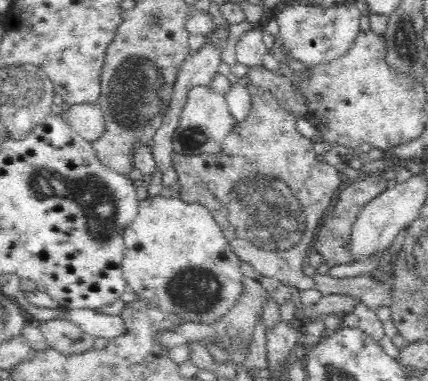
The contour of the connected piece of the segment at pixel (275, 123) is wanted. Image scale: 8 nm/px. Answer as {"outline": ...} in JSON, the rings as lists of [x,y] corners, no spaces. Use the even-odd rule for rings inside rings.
{"outline":[[[238,70],[239,82],[247,87],[253,100],[251,112],[245,120],[236,122],[229,135],[224,138],[217,154],[188,155],[174,152],[171,154],[172,166],[179,175],[180,198],[184,202],[195,202],[211,211],[214,219],[232,245],[236,255],[251,264],[261,276],[280,280],[286,286],[294,286],[299,291],[317,289],[322,295],[345,294],[357,297],[359,302],[371,309],[393,304],[391,282],[379,283],[368,274],[355,277],[336,278],[328,273],[308,276],[303,273],[307,262],[308,249],[315,240],[322,216],[331,206],[335,192],[341,184],[340,173],[343,168],[336,168],[327,161],[317,161],[313,143],[299,134],[297,119],[279,104],[278,99],[258,84],[250,83],[247,72]]]}

